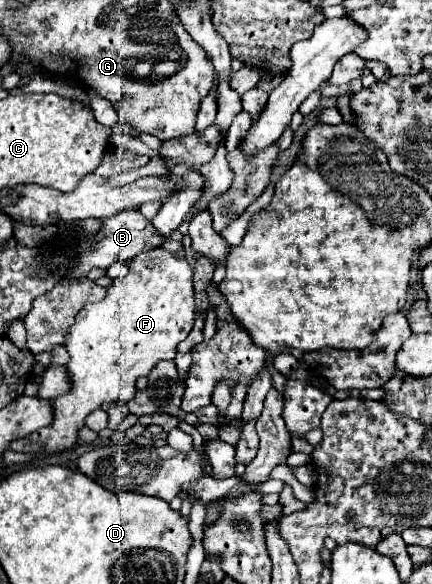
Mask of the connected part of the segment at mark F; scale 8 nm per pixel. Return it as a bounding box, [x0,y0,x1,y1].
[27,249,195,453]

